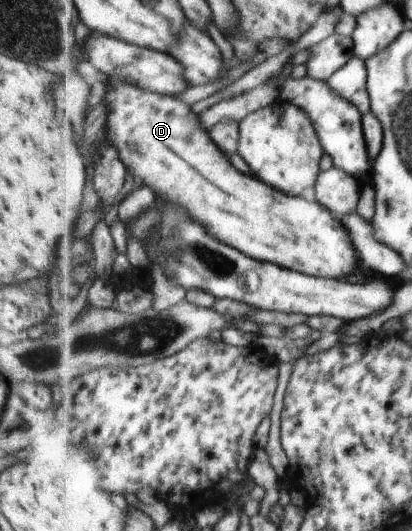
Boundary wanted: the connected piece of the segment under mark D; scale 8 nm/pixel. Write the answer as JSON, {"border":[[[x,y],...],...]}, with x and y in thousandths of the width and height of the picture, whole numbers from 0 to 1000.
{"border":[[[255,145],[255,153],[265,153],[265,171],[260,171],[255,179],[240,179],[240,183],[248,183],[248,186],[255,183],[255,194],[260,194],[260,205],[265,205],[265,220],[260,220],[260,243],[265,243],[262,258],[265,266],[269,266],[265,273],[274,273],[282,279],[286,296],[291,303],[299,303],[308,322],[313,322],[323,333],[342,337],[347,348],[367,352],[381,367],[405,371],[410,382],[434,386],[434,390],[454,390],[459,401],[468,401],[468,409],[478,409],[478,416],[498,416],[498,424],[507,424],[507,431],[517,431],[517,446],[536,446],[536,454],[546,454],[551,461],[575,461],[575,469],[585,469],[590,476],[604,476],[604,484],[633,484],[633,492],[658,492],[658,495],[672,495],[672,499],[692,499],[692,503],[701,503],[701,507],[721,507],[721,510],[731,510],[731,514],[755,514],[755,518],[765,518],[765,522],[837,525],[847,514],[862,510],[871,488],[867,488],[867,476],[862,476],[862,469],[857,469],[852,446],[847,446],[847,439],[842,439],[847,431],[837,431],[837,427],[823,420],[823,412],[813,412],[784,386],[755,382],[755,379],[745,379],[745,375],[735,375],[735,371],[711,371],[711,367],[682,363],[677,356],[663,356],[658,348],[638,345],[633,337],[619,337],[619,333],[604,333],[604,330],[575,322],[575,318],[561,311],[561,303],[551,299],[551,292],[517,269],[510,250],[502,250],[502,247],[493,243],[493,235],[488,235],[488,228],[483,228],[483,218],[464,209],[464,202],[454,198],[449,190],[439,190],[439,186],[430,186],[420,181],[405,181],[403,177],[350,171],[347,168],[337,168],[333,160],[318,160],[318,156],[308,156],[308,153],[299,153],[299,149],[260,149],[260,145]]]}

